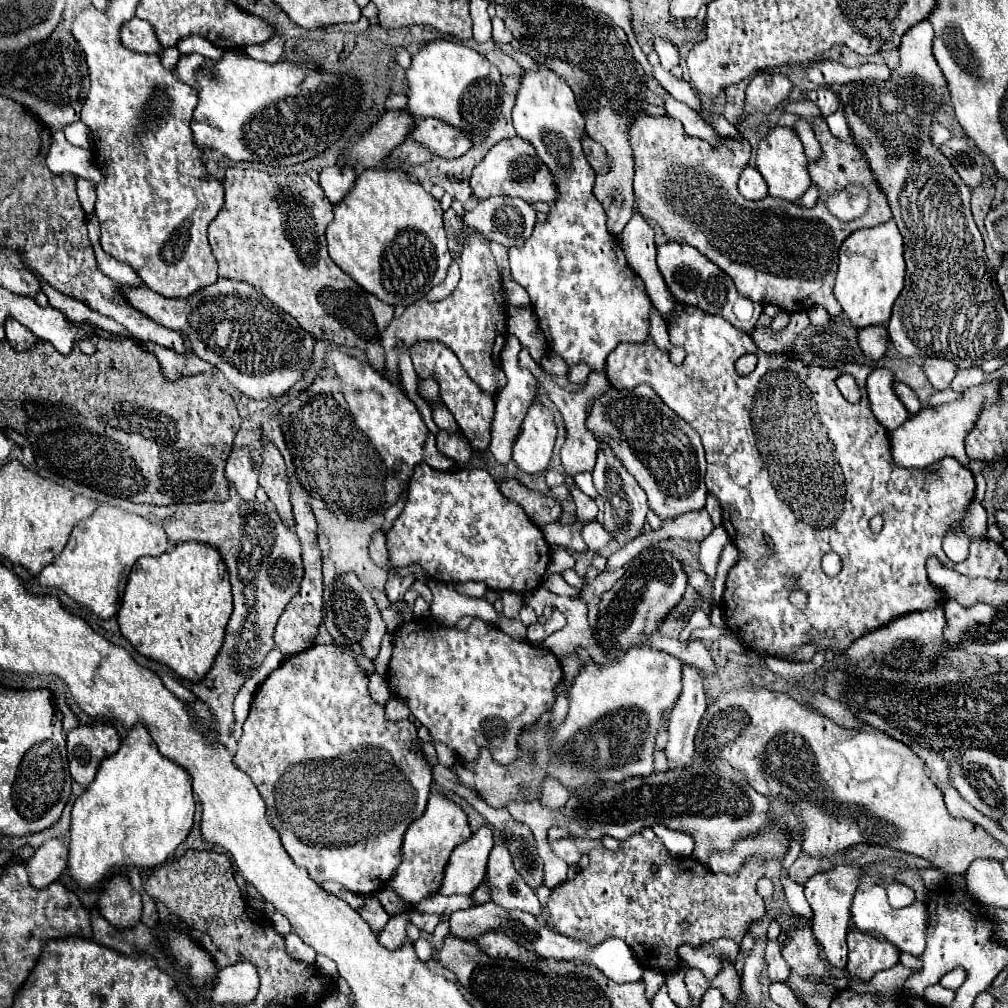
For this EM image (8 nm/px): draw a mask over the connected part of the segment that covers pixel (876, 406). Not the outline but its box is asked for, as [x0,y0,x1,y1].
[867,368,909,431]

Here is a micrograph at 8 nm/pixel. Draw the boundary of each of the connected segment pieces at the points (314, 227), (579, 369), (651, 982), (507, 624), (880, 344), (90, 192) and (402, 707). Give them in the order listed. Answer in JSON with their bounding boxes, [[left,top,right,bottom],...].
[[209,167,393,371],[569,365,591,383],[641,969,665,1003],[497,615,527,640],[857,325,887,359],[75,179,96,215],[385,697,411,719]]

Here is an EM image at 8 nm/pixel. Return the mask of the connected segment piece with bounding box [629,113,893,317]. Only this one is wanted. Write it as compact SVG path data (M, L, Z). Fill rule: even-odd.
M641 113L633 119L629 127L629 143L631 143L633 159L635 159L637 211L645 219L655 221L663 229L669 241L691 245L699 249L705 257L715 261L733 279L739 295L751 301L757 301L757 303L777 305L785 309L787 313L807 311L811 305L819 303L829 311L831 317L835 317L841 313L841 307L833 295L833 285L835 285L835 275L837 275L837 251L841 243L853 231L885 223L893 215L891 215L885 193L879 189L879 183L875 181L869 169L869 163L863 159L859 149L855 145L835 139L825 119L813 119L811 125L821 145L821 157L815 163L809 163L809 175L811 175L811 181L817 183L819 187L819 199L815 207L805 209L805 207L799 207L797 203L783 201L771 195L759 201L749 201L739 193L737 181L743 169L748 165L749 155L751 155L751 145L743 135L725 137L717 147L713 147L705 139L689 137L681 121L677 119L671 119L667 115L651 117L647 113ZM847 183L861 183L869 191L869 201L871 201L867 213L849 223L839 221L825 207L825 197L831 191L843 189Z

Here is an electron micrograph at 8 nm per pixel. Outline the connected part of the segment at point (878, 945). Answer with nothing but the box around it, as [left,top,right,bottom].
[847,931,899,981]

